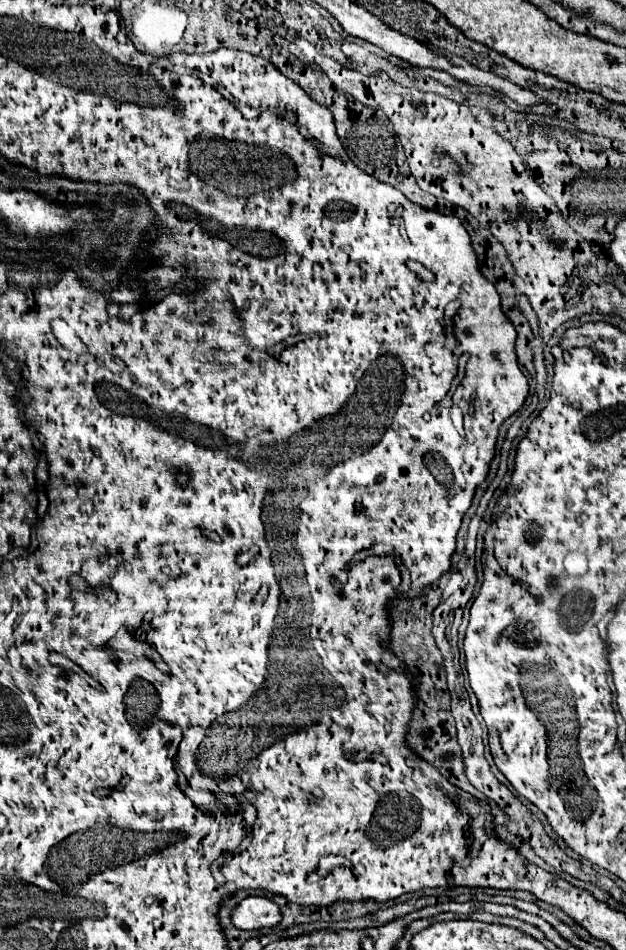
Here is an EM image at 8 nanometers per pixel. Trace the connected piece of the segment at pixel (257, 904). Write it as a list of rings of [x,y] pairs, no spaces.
[[[248,895],[242,899],[232,915],[230,921],[238,929],[262,929],[262,927],[274,927],[280,921],[280,909],[270,899]]]

